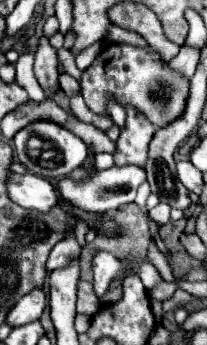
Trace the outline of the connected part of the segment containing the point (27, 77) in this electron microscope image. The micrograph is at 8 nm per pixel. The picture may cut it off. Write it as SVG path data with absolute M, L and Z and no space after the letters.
M24 50L16 62L16 82L26 88L32 102L40 104L46 96L32 72L32 64L34 64L34 50Z

